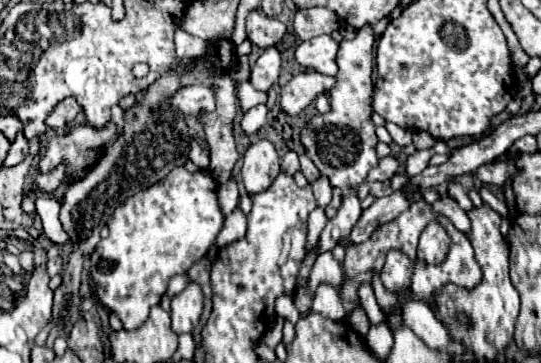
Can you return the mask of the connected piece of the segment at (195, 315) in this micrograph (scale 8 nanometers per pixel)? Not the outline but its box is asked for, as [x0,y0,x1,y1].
[171,280,203,334]

